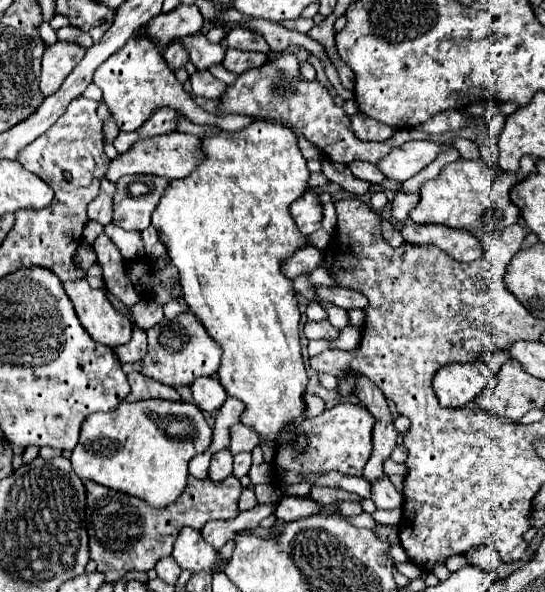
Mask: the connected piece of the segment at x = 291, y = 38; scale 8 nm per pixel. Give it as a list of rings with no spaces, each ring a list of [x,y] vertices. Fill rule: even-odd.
[[[249,19],[249,21],[241,21],[240,26],[243,29],[251,29],[251,31],[255,29],[255,31],[259,31],[259,33],[265,37],[265,41],[269,41],[271,51],[275,51],[275,53],[285,51],[285,49],[291,47],[291,45],[305,47],[307,51],[311,51],[311,53],[323,63],[325,73],[335,88],[337,95],[345,100],[354,98],[353,91],[349,91],[341,86],[337,70],[331,62],[331,59],[329,59],[329,55],[325,53],[325,47],[323,47],[319,41],[311,39],[309,35],[297,33],[297,31],[289,31],[289,29],[285,29],[283,25],[279,25],[279,23],[271,23],[271,21],[265,21],[265,19]]]

